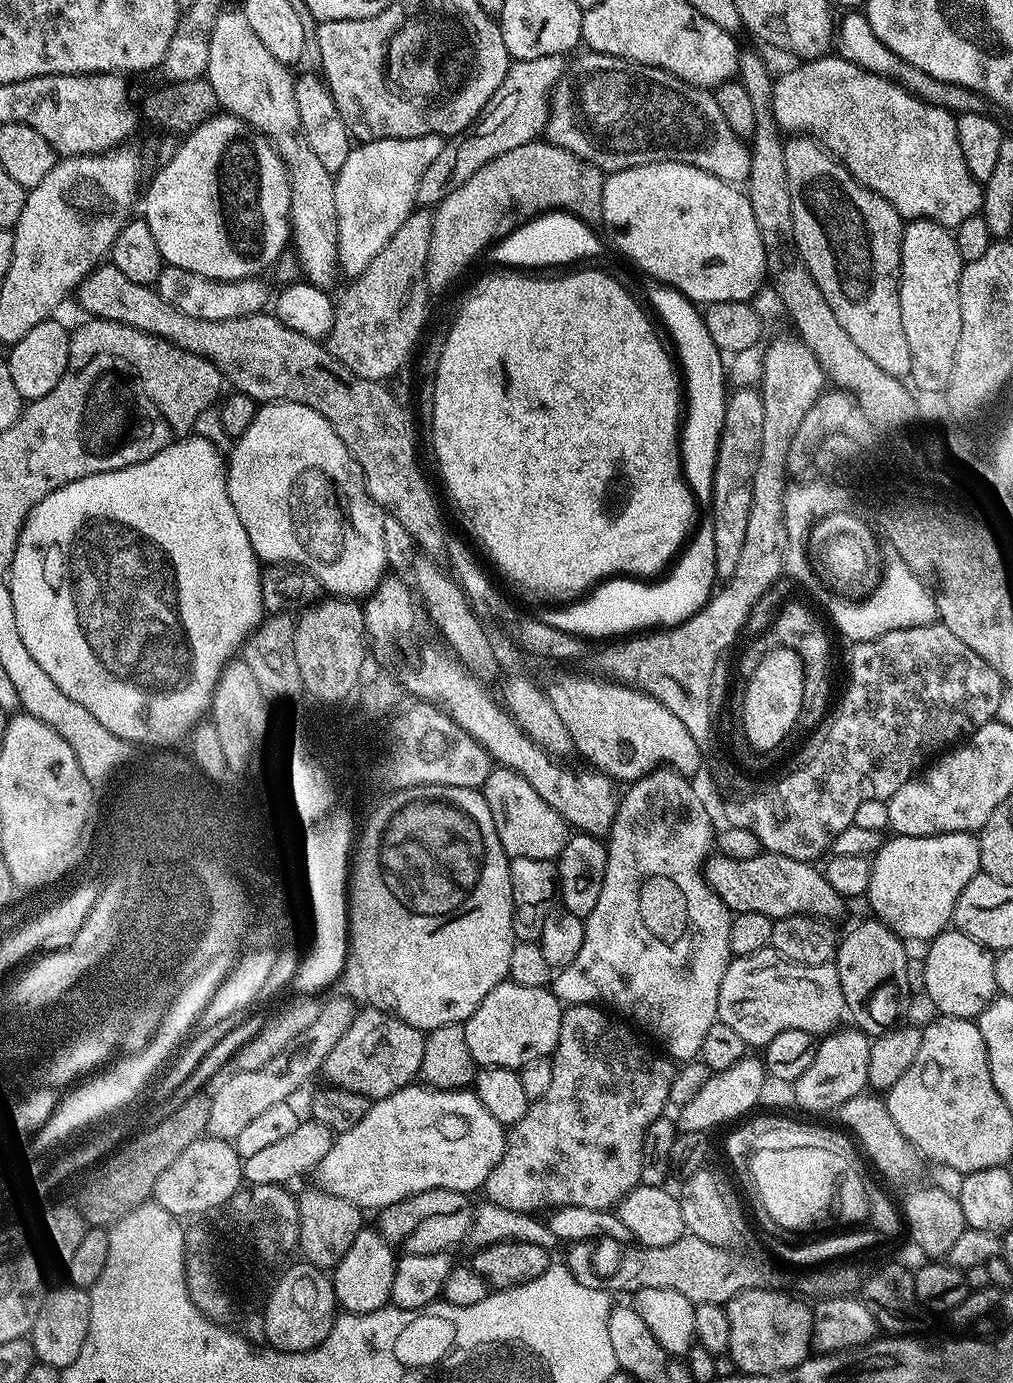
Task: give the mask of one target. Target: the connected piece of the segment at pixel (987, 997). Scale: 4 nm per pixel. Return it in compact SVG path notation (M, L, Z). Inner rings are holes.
M945 930L935 936L927 945L928 953L922 956L924 961L924 992L932 999L935 1010L942 1016L957 1016L967 1020L979 1017L980 1012L995 1000L996 956L982 947L965 932Z

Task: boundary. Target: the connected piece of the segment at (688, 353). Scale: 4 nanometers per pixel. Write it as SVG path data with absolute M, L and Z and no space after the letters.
M652 282L649 285L648 300L653 308L651 311L653 313L656 311L660 315L665 328L663 331L665 333L668 331L676 343L675 355L678 357L682 380L686 385L686 415L683 417L680 433L680 459L684 469L684 479L697 501L708 502L712 498L718 442L724 421L726 360L714 346L710 333L706 331L701 309L693 301L687 300L676 288L669 288L659 282Z

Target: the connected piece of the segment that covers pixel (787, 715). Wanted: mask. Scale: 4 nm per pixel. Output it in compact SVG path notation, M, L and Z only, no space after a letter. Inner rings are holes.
M776 646L773 652L759 657L757 669L743 685L743 734L747 744L757 753L772 752L795 729L802 706L804 667L793 648Z

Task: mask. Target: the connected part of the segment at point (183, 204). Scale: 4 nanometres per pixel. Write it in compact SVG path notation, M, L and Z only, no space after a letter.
M217 114L209 118L205 124L187 133L181 139L178 154L174 154L174 158L167 166L159 166L155 171L156 177L149 182L148 189L144 192L142 219L146 222L146 226L150 226L150 234L154 234L154 243L158 245L165 265L190 270L195 276L205 276L211 280L247 280L264 274L260 272L266 271L283 254L284 247L286 249L289 247L290 186L288 185L288 171L284 169L280 156L272 149L266 137L260 135L245 120L227 114Z

